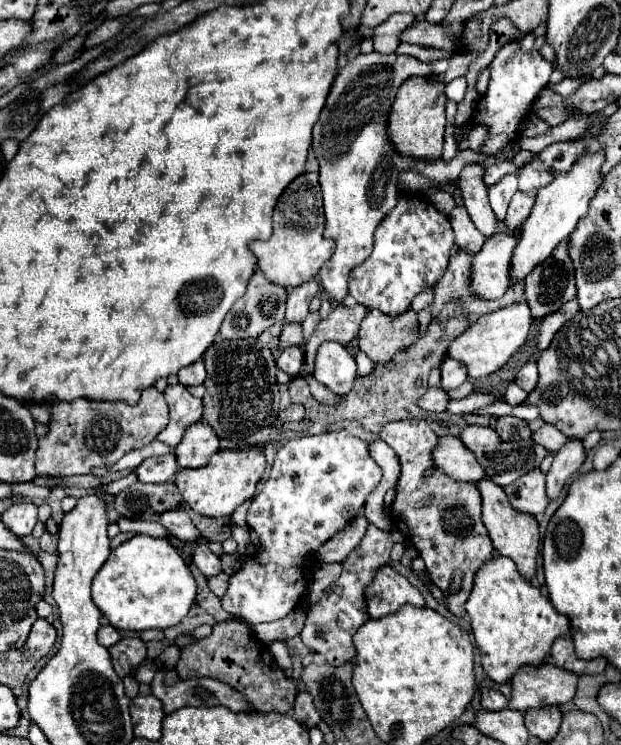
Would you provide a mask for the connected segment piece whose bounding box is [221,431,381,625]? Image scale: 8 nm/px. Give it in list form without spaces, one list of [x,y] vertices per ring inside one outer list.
[[[339,431],[289,439],[277,451],[269,479],[265,481],[261,493],[253,497],[247,511],[247,525],[259,535],[259,551],[251,557],[245,557],[241,569],[231,575],[227,593],[221,597],[221,605],[227,613],[239,615],[255,625],[283,619],[287,613],[299,607],[317,567],[315,553],[325,541],[329,541],[353,517],[357,517],[359,509],[367,501],[367,495],[379,485],[381,471],[369,455],[369,445],[371,441]]]

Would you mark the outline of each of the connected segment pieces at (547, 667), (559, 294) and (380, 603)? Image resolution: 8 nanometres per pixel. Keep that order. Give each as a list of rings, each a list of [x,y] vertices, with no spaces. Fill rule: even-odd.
[[[553,663],[519,667],[511,679],[509,707],[525,711],[527,707],[567,703],[575,695],[575,679],[577,675]]]
[[[569,241],[559,243],[551,257],[539,263],[525,277],[525,297],[535,319],[557,311],[563,303],[573,299],[575,289],[575,269],[569,257]]]
[[[383,565],[377,569],[373,581],[365,589],[365,603],[371,619],[385,617],[387,613],[393,613],[405,603],[411,603],[417,607],[425,605],[423,595],[389,565]]]

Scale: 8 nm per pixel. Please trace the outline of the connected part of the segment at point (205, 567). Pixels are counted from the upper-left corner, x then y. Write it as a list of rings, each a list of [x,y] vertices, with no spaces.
[[[205,543],[197,545],[193,551],[193,563],[199,567],[199,571],[205,577],[213,577],[217,573],[221,573],[221,561],[217,555],[213,555]]]

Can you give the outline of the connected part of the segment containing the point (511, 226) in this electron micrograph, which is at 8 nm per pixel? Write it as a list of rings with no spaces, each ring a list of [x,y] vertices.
[[[517,191],[509,203],[509,209],[507,209],[507,215],[505,215],[505,225],[509,231],[515,231],[519,229],[527,215],[531,213],[531,207],[535,203],[535,197],[533,195],[525,195],[523,191]]]

